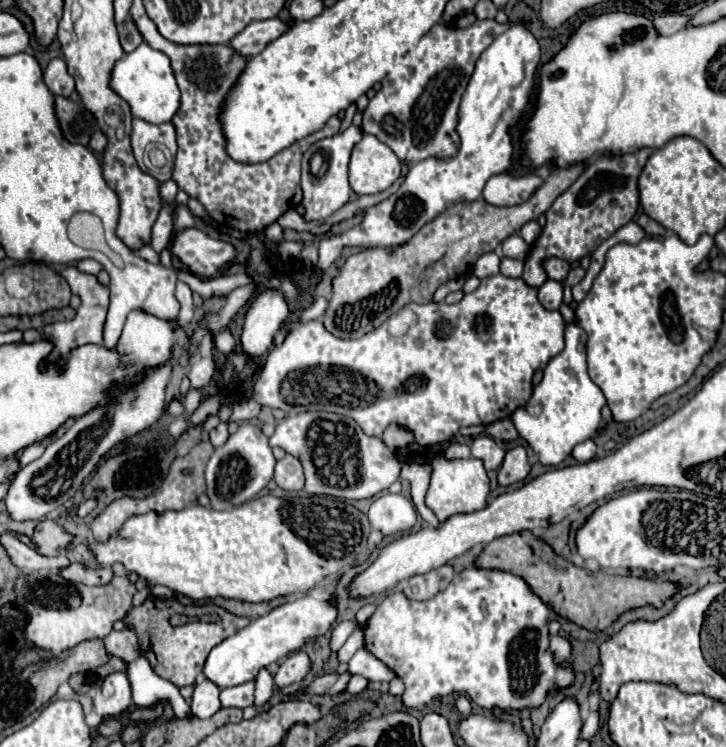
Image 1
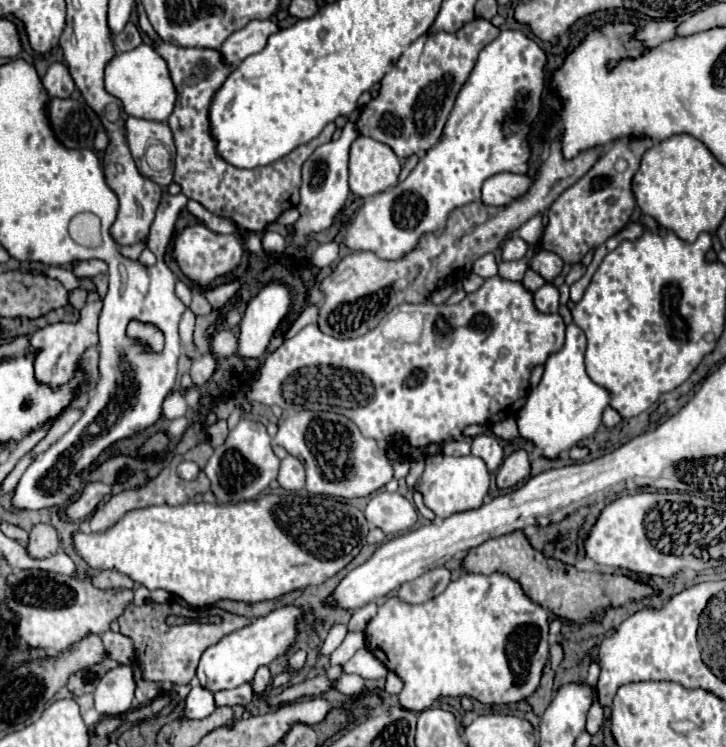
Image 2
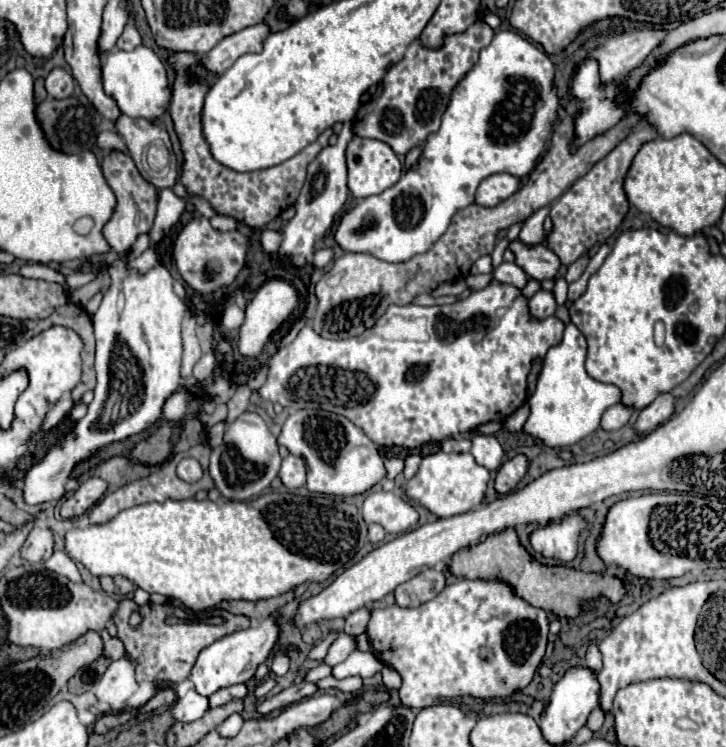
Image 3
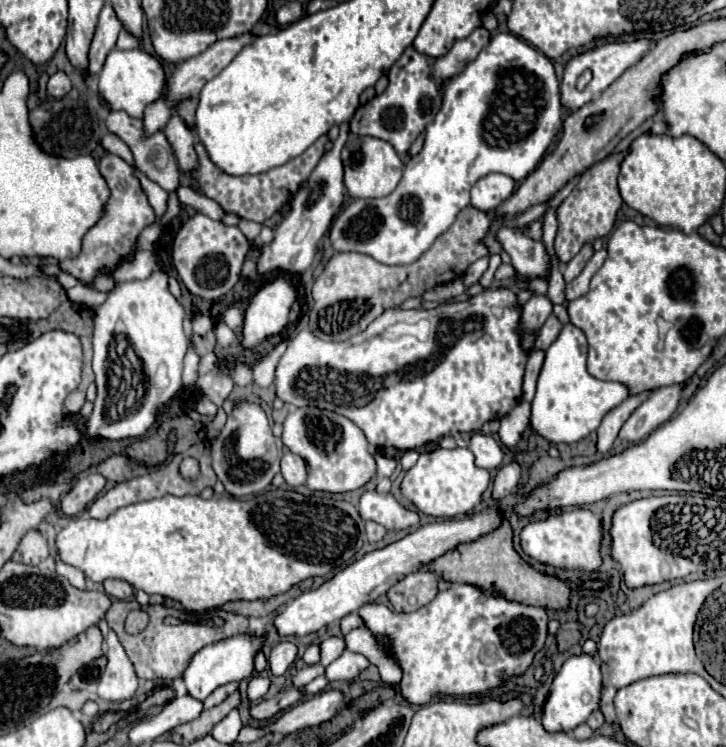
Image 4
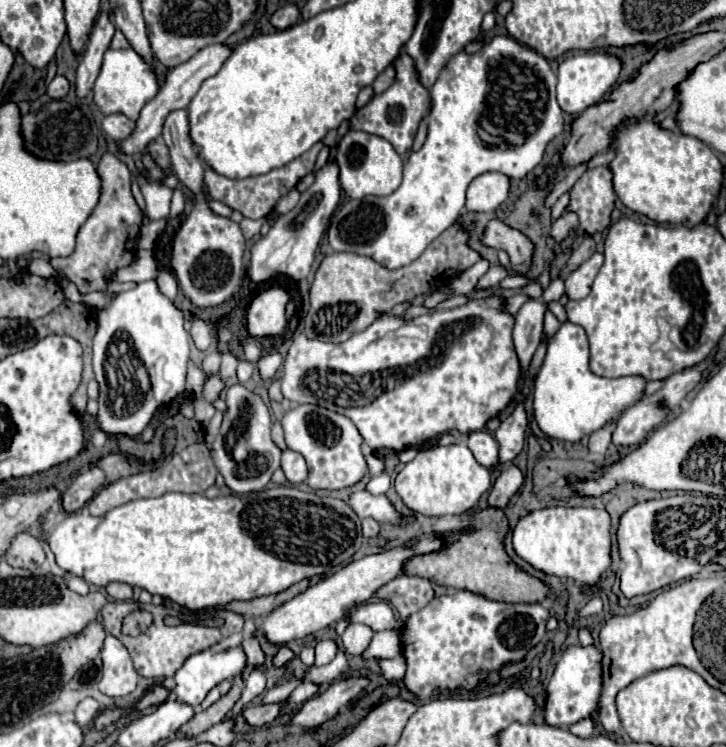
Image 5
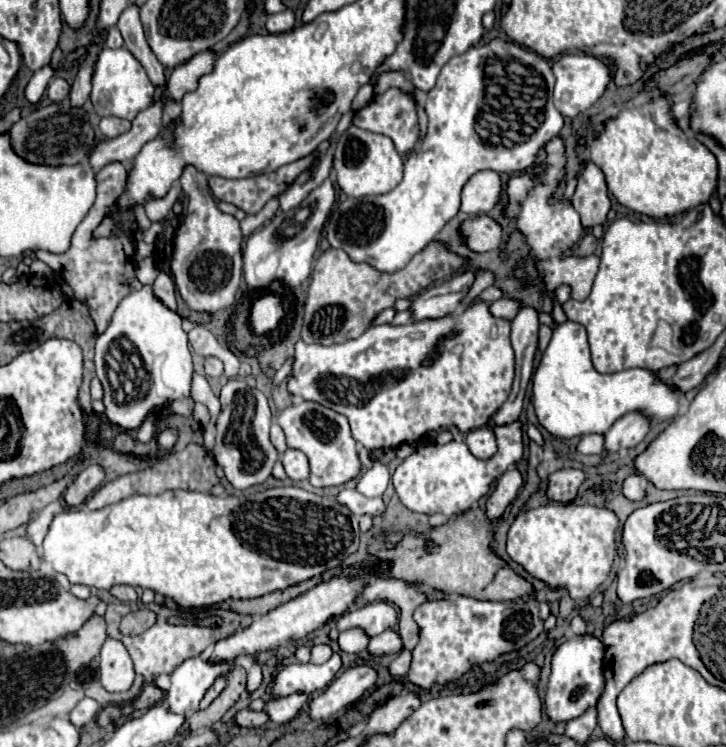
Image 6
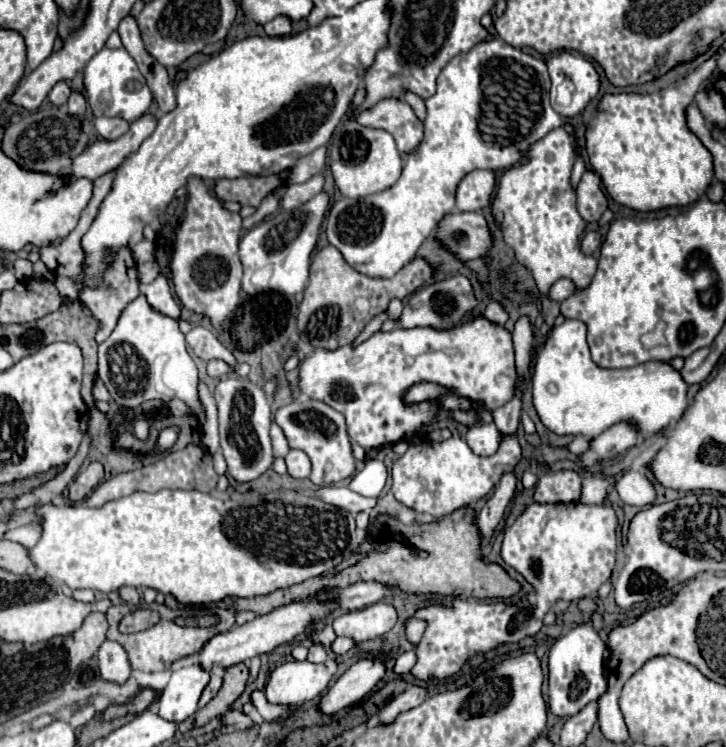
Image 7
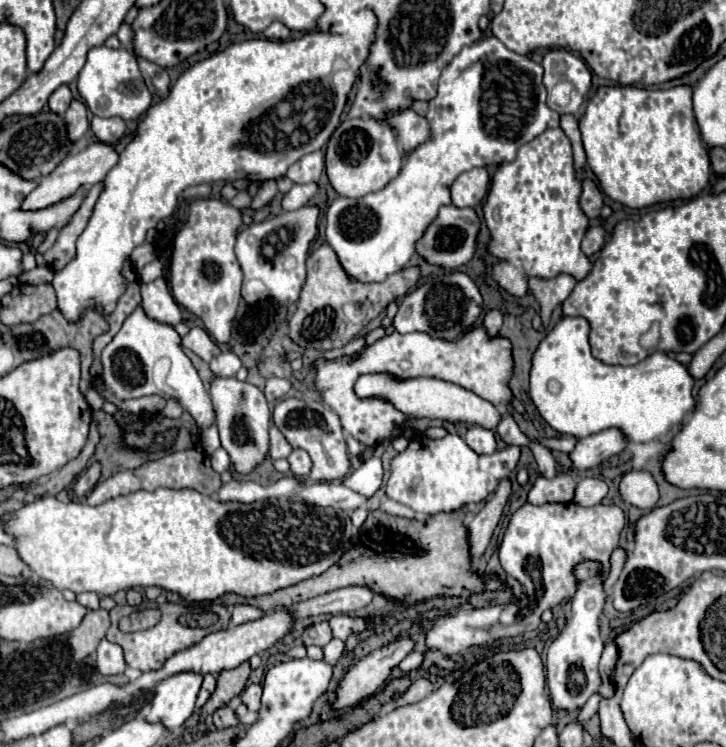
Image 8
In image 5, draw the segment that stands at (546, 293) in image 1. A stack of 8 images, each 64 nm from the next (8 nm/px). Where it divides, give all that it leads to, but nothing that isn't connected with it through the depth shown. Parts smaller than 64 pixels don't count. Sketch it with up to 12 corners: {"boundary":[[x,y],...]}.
{"boundary":[[528,300],[516,314],[514,346],[522,364],[520,388],[542,340],[548,306]]}

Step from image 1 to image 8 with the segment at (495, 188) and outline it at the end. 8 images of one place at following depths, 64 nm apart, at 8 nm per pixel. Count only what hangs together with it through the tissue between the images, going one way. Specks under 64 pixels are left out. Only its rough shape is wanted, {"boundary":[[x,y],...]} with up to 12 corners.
{"boundary":[[486,168],[460,174],[450,186],[452,204],[476,208],[490,188]]}

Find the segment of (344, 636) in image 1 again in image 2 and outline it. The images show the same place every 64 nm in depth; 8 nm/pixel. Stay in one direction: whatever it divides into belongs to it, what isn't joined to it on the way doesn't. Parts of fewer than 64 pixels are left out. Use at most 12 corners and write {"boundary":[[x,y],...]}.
{"boundary":[[336,624],[328,632],[320,654],[332,652],[342,644],[348,626]]}

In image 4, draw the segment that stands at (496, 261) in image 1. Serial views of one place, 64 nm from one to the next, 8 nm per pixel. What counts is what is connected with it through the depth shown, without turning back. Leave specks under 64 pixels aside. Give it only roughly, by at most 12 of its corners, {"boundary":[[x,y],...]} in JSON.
{"boundary":[[488,256],[470,264],[462,276],[466,286],[476,284],[488,268]]}

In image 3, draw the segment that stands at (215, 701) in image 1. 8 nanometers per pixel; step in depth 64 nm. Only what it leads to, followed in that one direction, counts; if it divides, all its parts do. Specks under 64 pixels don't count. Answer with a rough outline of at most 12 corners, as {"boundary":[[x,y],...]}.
{"boundary":[[192,688],[176,700],[172,714],[180,722],[208,712],[208,698]]}

